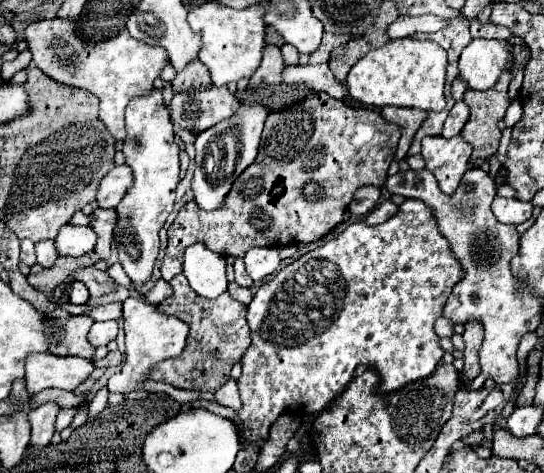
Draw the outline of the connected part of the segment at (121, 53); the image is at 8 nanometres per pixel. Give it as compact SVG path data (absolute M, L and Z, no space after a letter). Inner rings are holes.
M55 16L49 20L31 22L25 28L23 38L29 46L29 52L33 54L33 62L43 74L65 86L93 92L99 98L101 122L105 124L109 134L113 134L113 138L123 140L123 110L131 98L143 96L145 92L149 92L149 88L153 88L153 80L161 74L167 62L167 52L163 48L135 40L133 36L129 36L129 32L117 32L101 40L85 40L81 32L77 32L77 20L79 18Z

